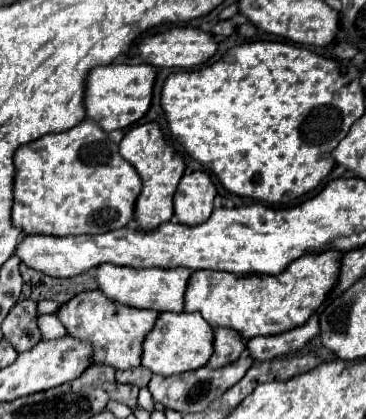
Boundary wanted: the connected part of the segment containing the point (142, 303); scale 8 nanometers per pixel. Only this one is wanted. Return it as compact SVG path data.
M103 263L95 269L95 281L97 287L107 299L137 307L137 309L155 309L155 311L183 311L183 293L187 287L191 271L177 267L177 269L131 269L131 267L119 267L111 263Z

